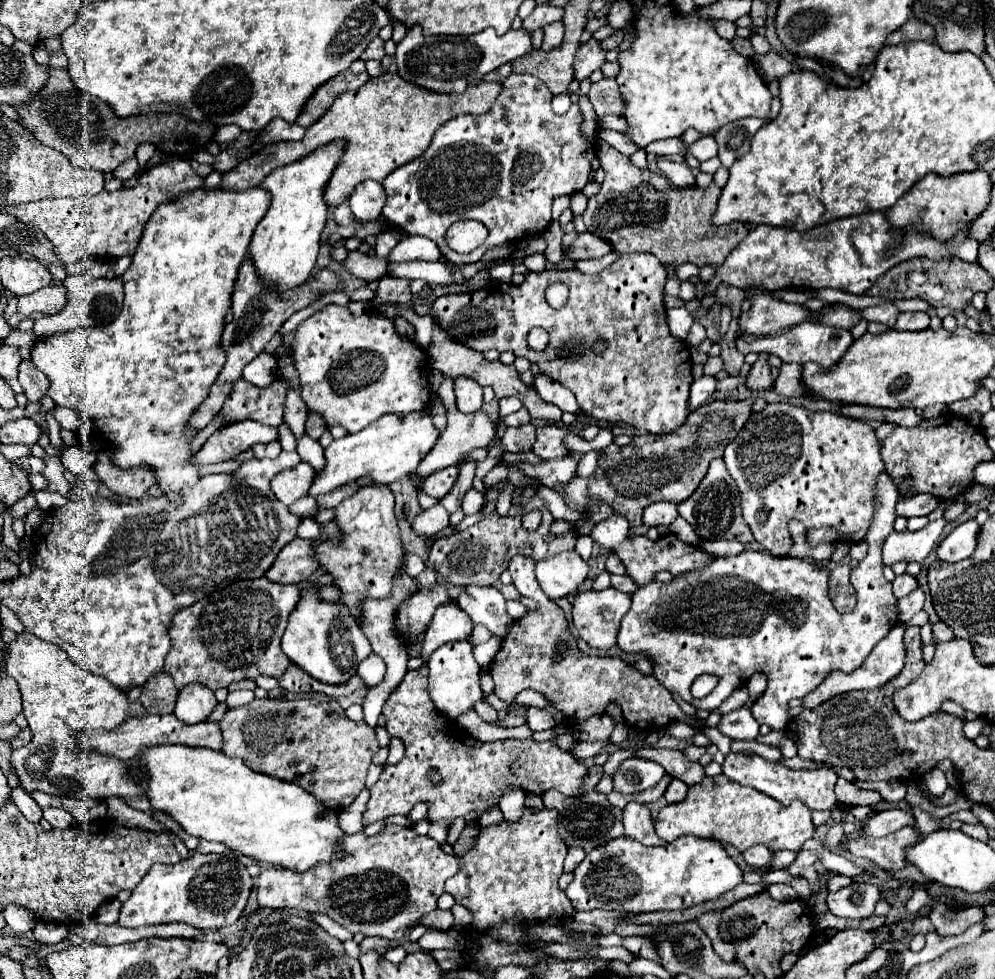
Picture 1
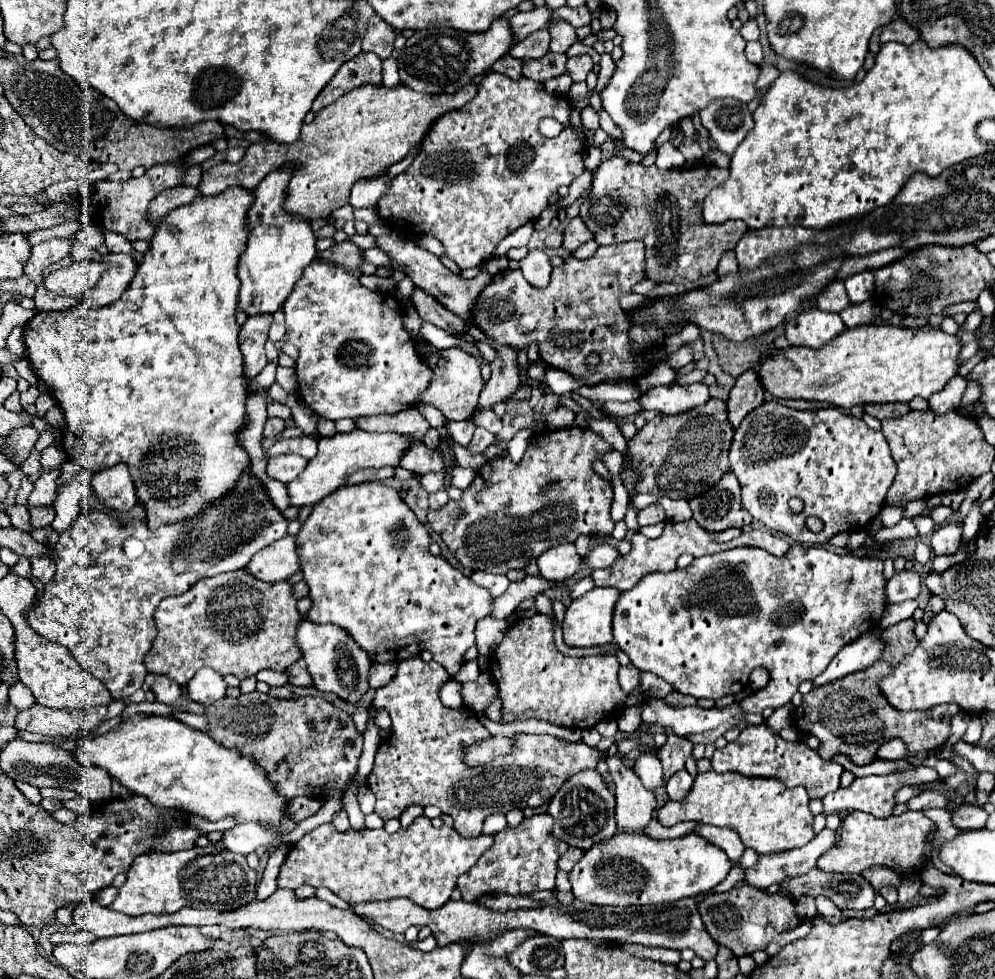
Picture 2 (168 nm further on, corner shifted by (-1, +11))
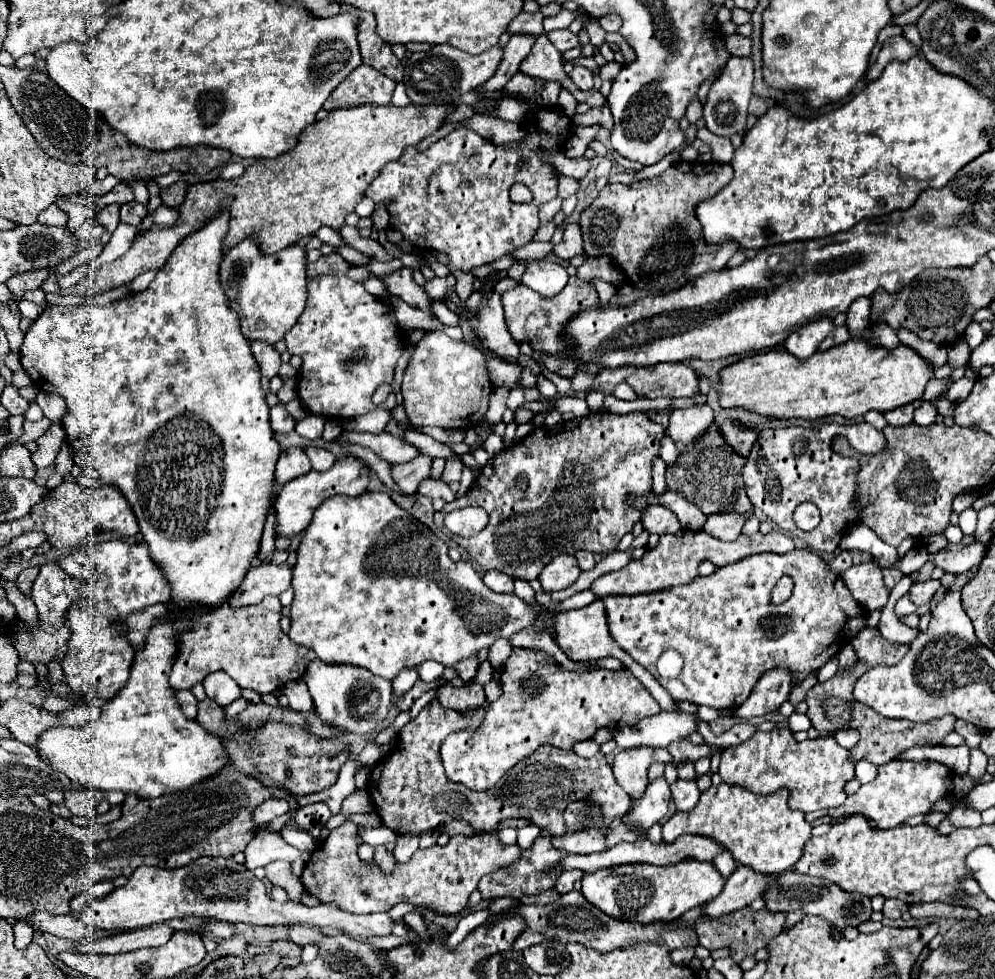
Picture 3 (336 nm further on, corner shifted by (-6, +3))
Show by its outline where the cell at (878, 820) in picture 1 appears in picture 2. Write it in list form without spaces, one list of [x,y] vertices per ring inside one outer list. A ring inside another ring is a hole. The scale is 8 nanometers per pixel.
[[[924,791],[908,801],[908,809],[912,811],[924,811],[930,807],[944,809],[948,805],[948,795],[944,791]]]

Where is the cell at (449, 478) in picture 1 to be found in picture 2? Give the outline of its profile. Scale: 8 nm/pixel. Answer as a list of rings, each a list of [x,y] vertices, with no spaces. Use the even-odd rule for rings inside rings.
[[[410,441],[410,449],[406,449],[406,453],[402,453],[400,467],[414,471],[416,475],[426,475],[430,471],[434,471],[434,473],[442,471],[444,461],[442,461],[440,451],[428,449],[422,441]]]

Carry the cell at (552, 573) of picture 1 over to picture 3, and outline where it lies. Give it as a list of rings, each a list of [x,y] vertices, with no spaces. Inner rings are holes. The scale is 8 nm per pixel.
[[[557,555],[541,571],[539,581],[545,591],[559,591],[573,585],[579,575],[581,575],[581,569],[573,555]]]

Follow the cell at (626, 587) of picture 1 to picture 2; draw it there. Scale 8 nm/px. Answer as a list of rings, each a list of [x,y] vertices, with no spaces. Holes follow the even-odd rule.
[[[598,545],[592,549],[592,553],[586,557],[586,561],[588,561],[590,569],[604,569],[604,567],[610,567],[618,555],[620,553],[614,547]]]

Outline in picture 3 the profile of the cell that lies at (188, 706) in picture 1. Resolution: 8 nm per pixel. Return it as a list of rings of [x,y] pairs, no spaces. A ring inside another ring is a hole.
[[[221,671],[219,673],[209,673],[203,679],[203,687],[205,687],[207,697],[221,707],[227,707],[229,703],[233,703],[235,699],[241,697],[241,687],[235,685],[235,681]]]

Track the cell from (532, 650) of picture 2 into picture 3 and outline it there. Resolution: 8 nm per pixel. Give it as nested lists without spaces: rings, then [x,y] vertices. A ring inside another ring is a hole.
[[[513,649],[501,669],[501,689],[503,695],[485,713],[477,731],[451,733],[441,745],[447,777],[475,791],[493,787],[505,771],[541,745],[571,749],[575,743],[591,739],[599,727],[619,729],[635,725],[659,711],[659,703],[629,669],[567,671],[541,649]]]

